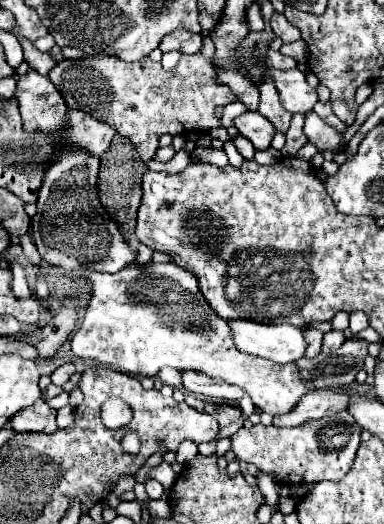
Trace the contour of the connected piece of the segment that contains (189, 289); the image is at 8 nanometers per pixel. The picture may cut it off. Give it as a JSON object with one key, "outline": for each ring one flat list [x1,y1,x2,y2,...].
{"outline":[[149,263,145,267,127,265,113,275,77,271,71,279,81,275,89,279,93,295,81,327,71,337,77,357,99,361,137,379,157,377,165,365,179,371,199,369,245,389,255,407,271,415,289,413,309,393,295,363,277,365,235,349,227,321,213,313,191,271,175,263]]}

